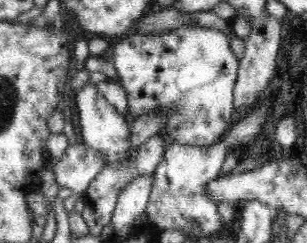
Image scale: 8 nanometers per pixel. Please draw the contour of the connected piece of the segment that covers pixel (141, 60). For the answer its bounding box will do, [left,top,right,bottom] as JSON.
[113,25,239,148]

